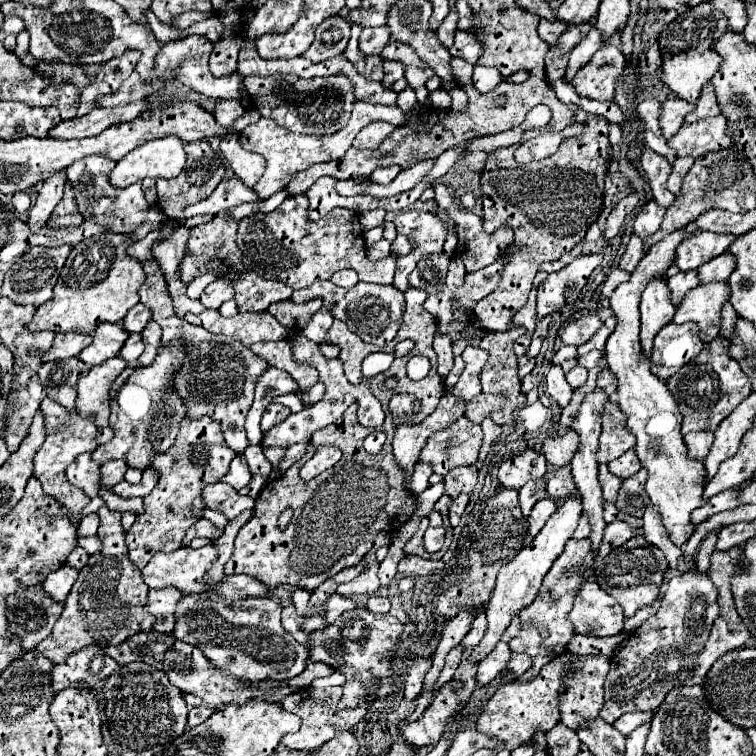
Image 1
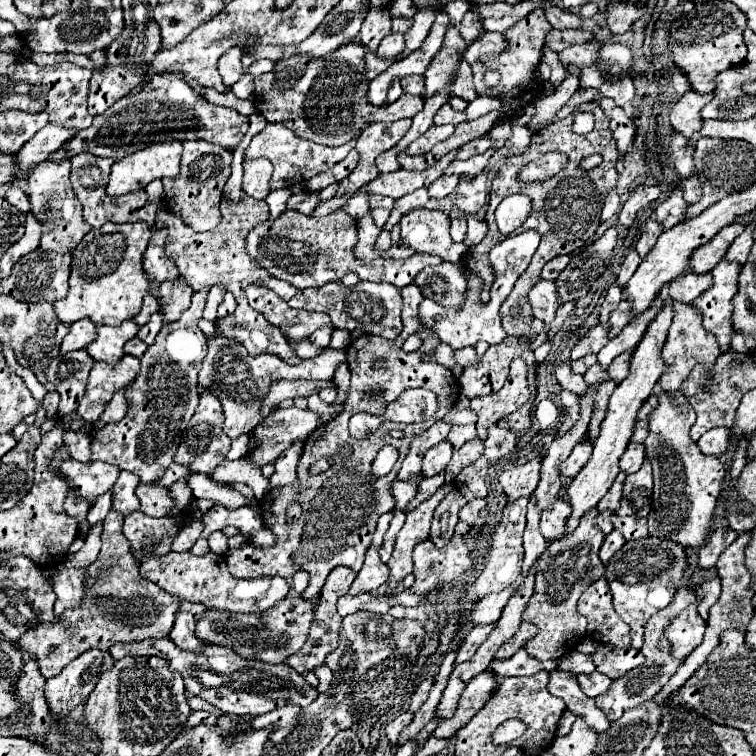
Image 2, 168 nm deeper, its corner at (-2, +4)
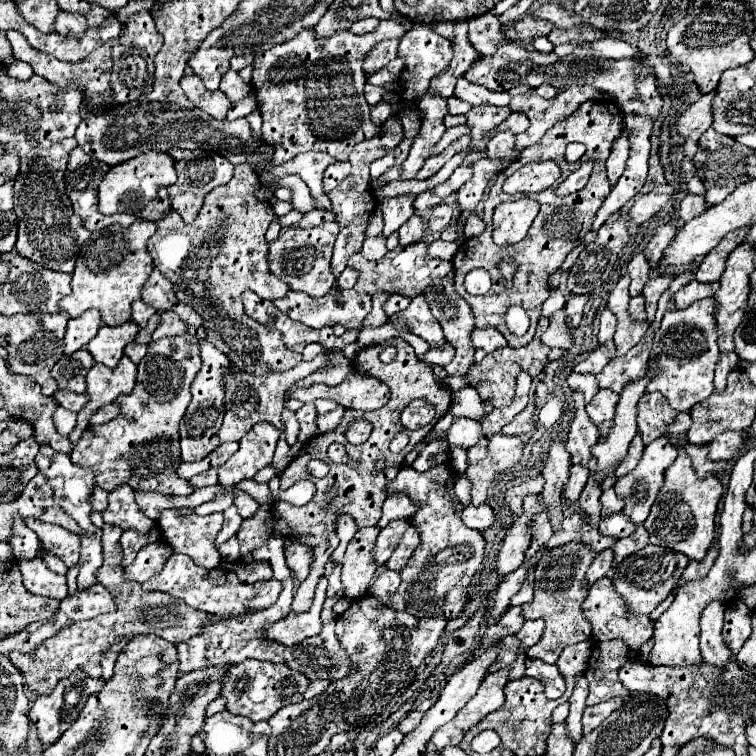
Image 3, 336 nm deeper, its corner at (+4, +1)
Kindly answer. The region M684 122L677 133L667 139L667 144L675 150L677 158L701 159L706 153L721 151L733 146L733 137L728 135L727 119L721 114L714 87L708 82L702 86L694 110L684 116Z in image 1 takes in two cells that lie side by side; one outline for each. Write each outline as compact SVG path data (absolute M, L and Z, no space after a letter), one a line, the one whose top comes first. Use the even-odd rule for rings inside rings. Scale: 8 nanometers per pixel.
M708 82L702 86L698 99L695 101L694 110L684 116L685 123L695 123L700 119L707 119L721 114L721 109L716 100L714 87Z
M722 114L700 119L695 123L683 123L677 133L667 139L667 144L675 150L677 158L692 157L701 159L706 153L721 151L733 146L733 137L727 132L727 119Z

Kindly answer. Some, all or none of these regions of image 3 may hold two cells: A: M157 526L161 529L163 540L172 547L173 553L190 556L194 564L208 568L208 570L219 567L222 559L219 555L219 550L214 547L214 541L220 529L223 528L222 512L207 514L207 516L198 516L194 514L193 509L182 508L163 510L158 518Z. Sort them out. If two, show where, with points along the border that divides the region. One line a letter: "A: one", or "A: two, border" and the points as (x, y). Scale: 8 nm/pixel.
A: one

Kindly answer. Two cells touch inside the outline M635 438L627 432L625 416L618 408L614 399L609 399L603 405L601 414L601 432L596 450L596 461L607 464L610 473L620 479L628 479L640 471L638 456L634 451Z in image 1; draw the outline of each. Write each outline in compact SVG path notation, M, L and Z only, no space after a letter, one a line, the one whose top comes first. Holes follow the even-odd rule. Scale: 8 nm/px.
M609 399L603 405L601 414L601 432L595 454L596 461L599 464L608 464L629 449L633 449L634 444L634 435L626 430L625 416L618 408L616 400Z
M634 448L629 449L626 453L613 459L613 461L609 461L607 464L610 473L617 475L617 477L620 477L622 480L628 479L631 475L638 473L642 466L638 460L638 456L636 456Z

